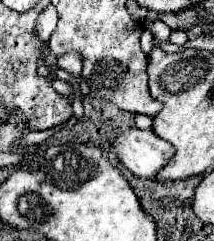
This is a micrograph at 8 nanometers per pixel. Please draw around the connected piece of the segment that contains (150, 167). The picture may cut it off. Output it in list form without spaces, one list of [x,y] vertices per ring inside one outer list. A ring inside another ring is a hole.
[[[131,127],[113,141],[117,159],[137,177],[153,179],[155,173],[173,157],[171,143],[157,137],[153,131]]]

